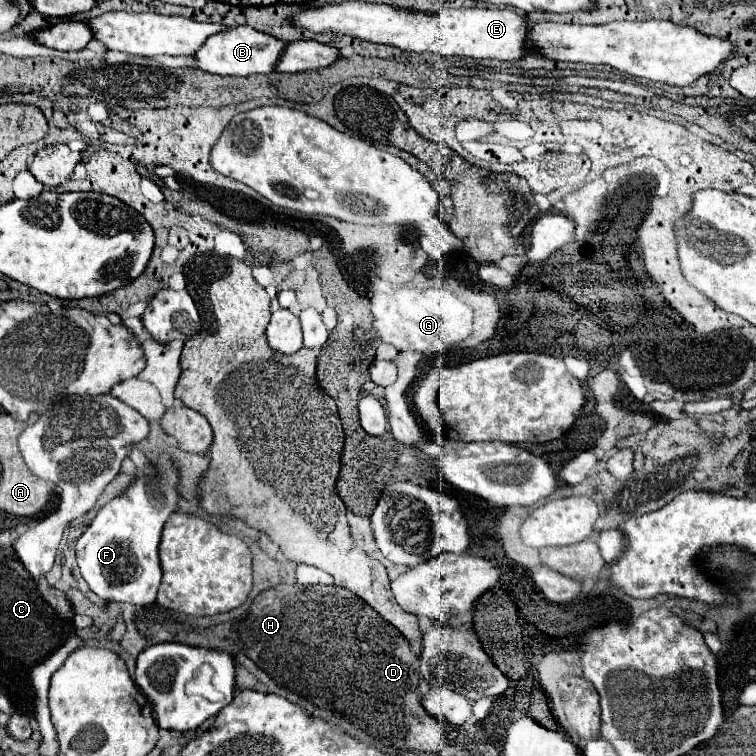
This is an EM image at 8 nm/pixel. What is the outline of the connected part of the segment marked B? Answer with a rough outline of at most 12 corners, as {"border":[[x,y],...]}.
{"border":[[251,27],[207,37],[193,55],[205,73],[271,73],[283,41]]}

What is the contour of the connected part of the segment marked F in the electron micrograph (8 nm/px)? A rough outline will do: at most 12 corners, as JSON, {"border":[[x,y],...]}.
{"border":[[165,451],[77,541],[105,601],[155,603]]}

